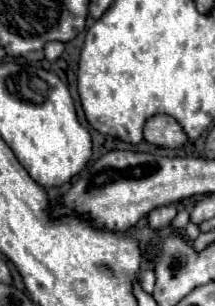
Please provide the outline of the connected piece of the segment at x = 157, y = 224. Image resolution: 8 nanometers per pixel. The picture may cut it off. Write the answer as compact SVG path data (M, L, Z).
M165 205L165 207L157 207L149 213L149 225L159 231L161 227L167 227L171 223L171 219L177 215L177 207L173 205Z

